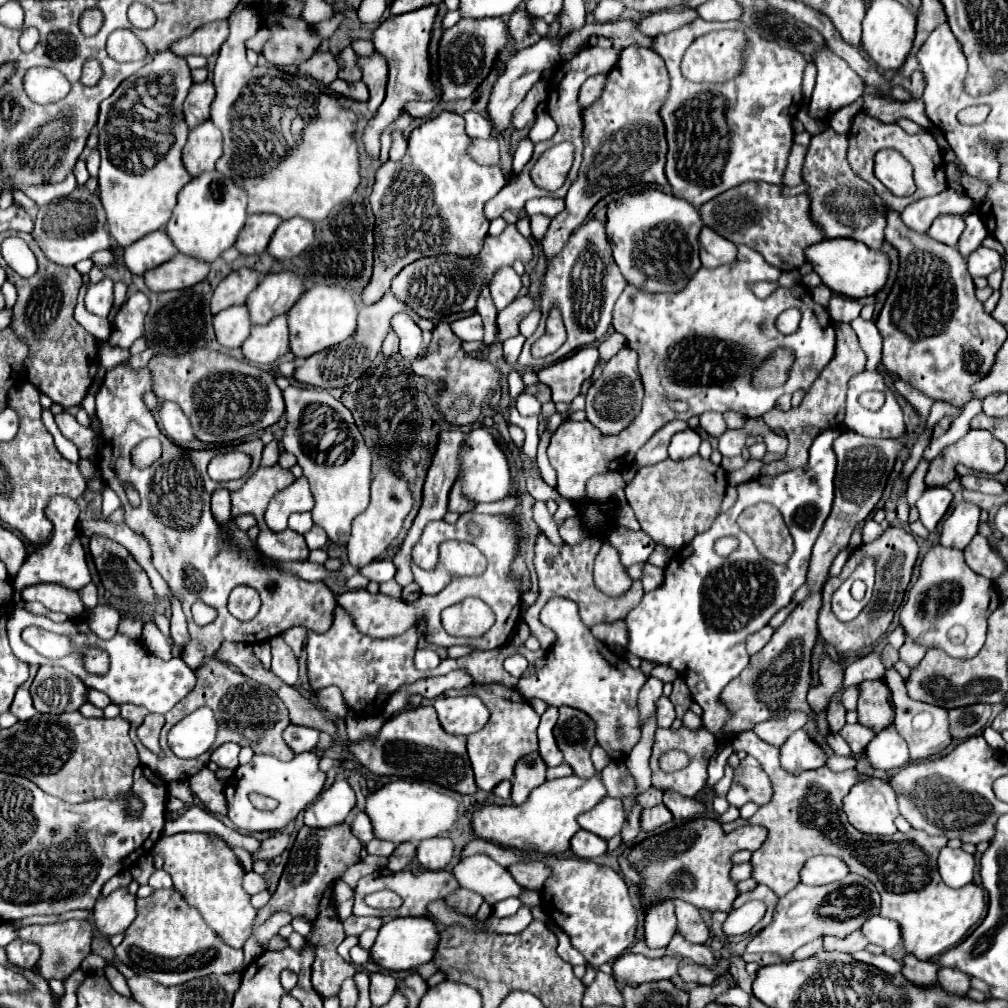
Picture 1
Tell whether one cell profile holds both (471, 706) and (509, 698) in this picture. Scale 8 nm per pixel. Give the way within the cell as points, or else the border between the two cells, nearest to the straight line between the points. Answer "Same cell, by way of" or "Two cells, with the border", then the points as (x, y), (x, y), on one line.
Two cells, with the border (449, 695), (451, 697), (477, 696), (488, 707), (490, 713), (488, 723), (479, 732), (474, 732), (474, 734), (467, 737)

